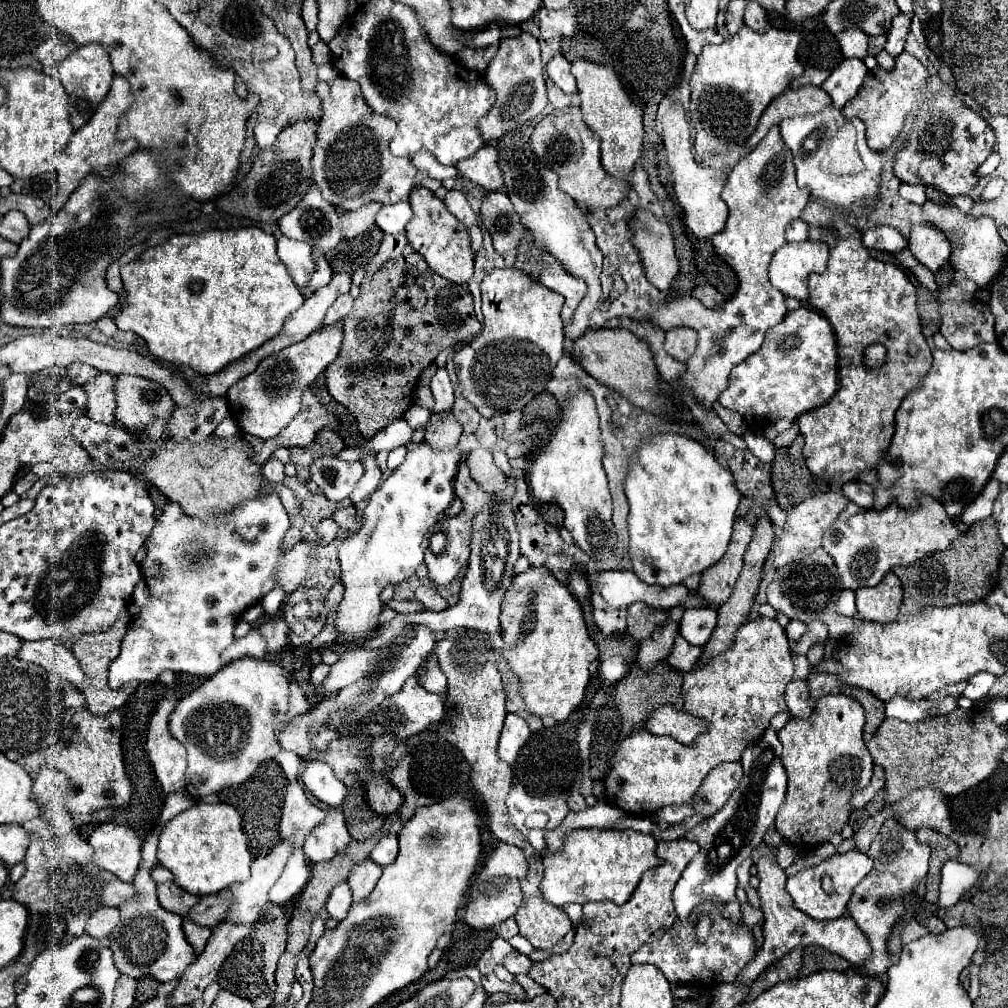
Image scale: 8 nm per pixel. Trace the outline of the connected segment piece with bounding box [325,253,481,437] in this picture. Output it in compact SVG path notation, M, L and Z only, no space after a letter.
M407 253L407 255L401 255L401 257L397 257L397 259L391 259L391 261L385 263L369 281L363 281L363 283L361 283L361 295L355 299L353 311L351 311L343 321L345 321L345 341L343 341L343 347L341 347L339 357L337 357L337 359L327 367L327 371L325 371L325 385L327 385L329 395L331 395L337 403L341 403L343 407L347 407L349 413L357 419L359 431L361 431L361 435L365 435L365 437L371 437L371 435L379 433L381 429L385 429L387 425L391 425L395 419L401 419L401 417L403 417L403 413L405 413L405 411L409 409L409 405L413 403L411 393L413 393L415 387L417 387L417 379L419 379L421 371L423 371L425 367L429 367L429 365L435 361L435 357L437 357L445 347L457 345L457 343L461 343L461 341L467 341L469 337L475 337L475 335L481 331L481 325L479 325L479 321L477 321L477 317L475 317L475 313L473 313L473 297L469 295L469 291L465 291L461 285L451 283L451 281L443 279L441 275L437 275L431 267L427 267L425 259L423 259L419 253Z

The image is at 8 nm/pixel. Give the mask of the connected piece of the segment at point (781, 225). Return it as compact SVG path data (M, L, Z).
M771 127L761 143L731 169L721 199L729 207L729 219L725 229L713 235L711 241L715 253L727 261L739 279L735 295L715 309L705 307L691 295L679 297L677 301L661 303L649 317L663 331L673 327L691 327L697 331L697 349L687 359L687 373L681 375L677 387L689 389L707 409L727 389L731 369L755 353L761 347L767 329L781 323L787 315L785 295L769 283L767 269L773 253L785 245L785 227L799 219L809 201L809 193L795 183L793 157L781 141L779 127Z

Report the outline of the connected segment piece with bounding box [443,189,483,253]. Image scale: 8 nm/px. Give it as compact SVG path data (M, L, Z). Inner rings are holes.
M451 189L443 201L445 201L447 209L449 209L461 223L465 223L465 227L469 229L471 247L473 247L473 253L477 253L479 247L481 247L483 235L481 235L481 227L479 227L477 215L473 213L473 209L471 209L471 205L469 205L465 193L459 191L459 189Z

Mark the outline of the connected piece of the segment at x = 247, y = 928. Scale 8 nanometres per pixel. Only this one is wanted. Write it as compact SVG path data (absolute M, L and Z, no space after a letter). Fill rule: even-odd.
M219 923L213 929L213 935L205 947L205 951L191 963L191 967L179 977L177 989L171 993L173 1005L189 1005L201 997L207 985L217 979L221 963L229 957L233 947L249 933L253 933L257 923L237 925L237 923Z

